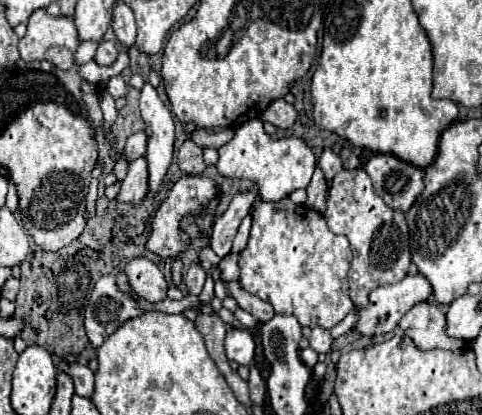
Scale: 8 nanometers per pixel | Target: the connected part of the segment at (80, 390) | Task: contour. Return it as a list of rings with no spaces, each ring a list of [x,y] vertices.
[[[59,363],[59,369],[61,371],[69,371],[69,375],[73,377],[73,383],[75,383],[75,393],[79,397],[91,397],[95,375],[93,375],[93,371],[87,365],[81,365],[81,363],[73,363],[73,365]]]

